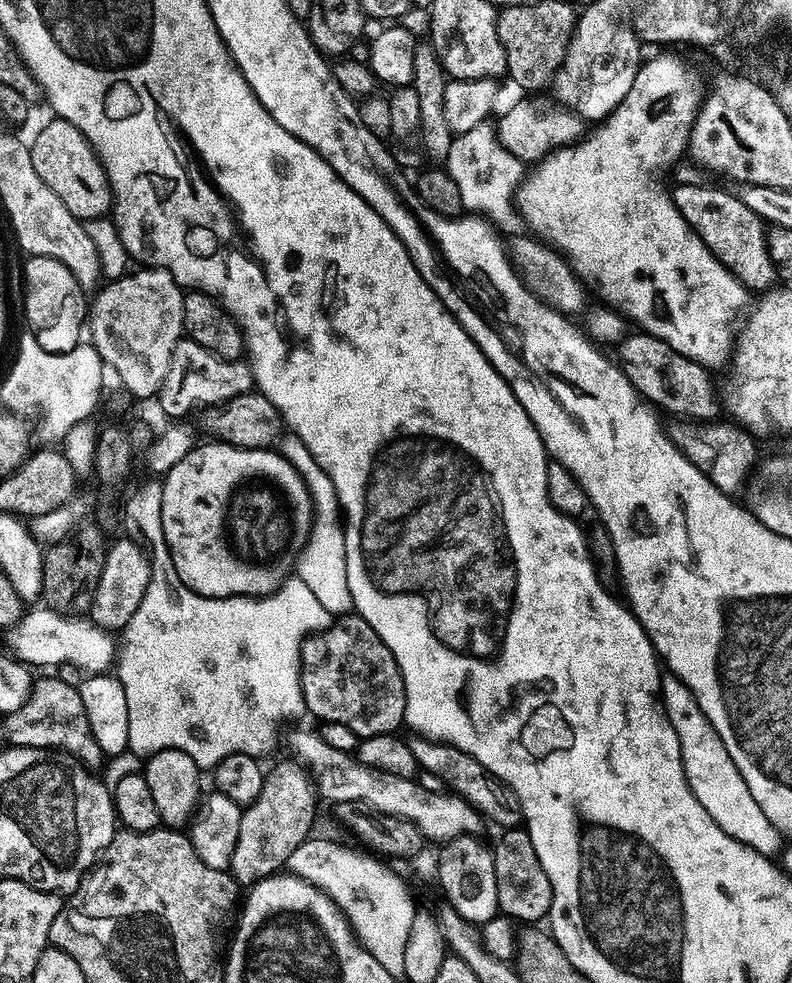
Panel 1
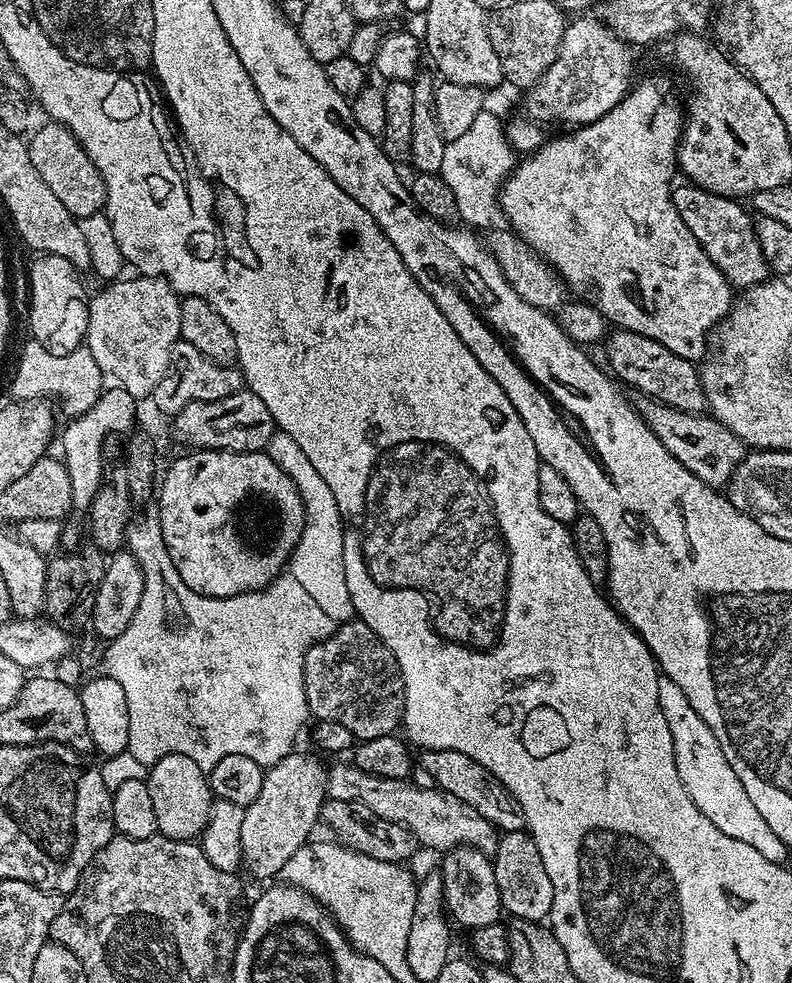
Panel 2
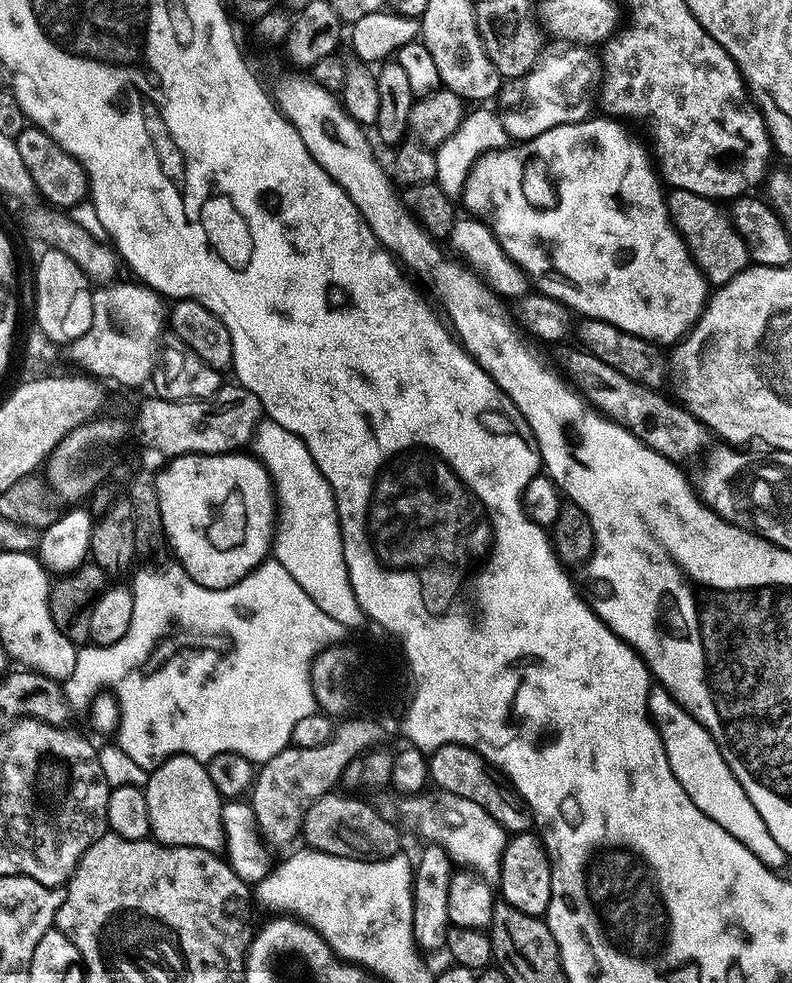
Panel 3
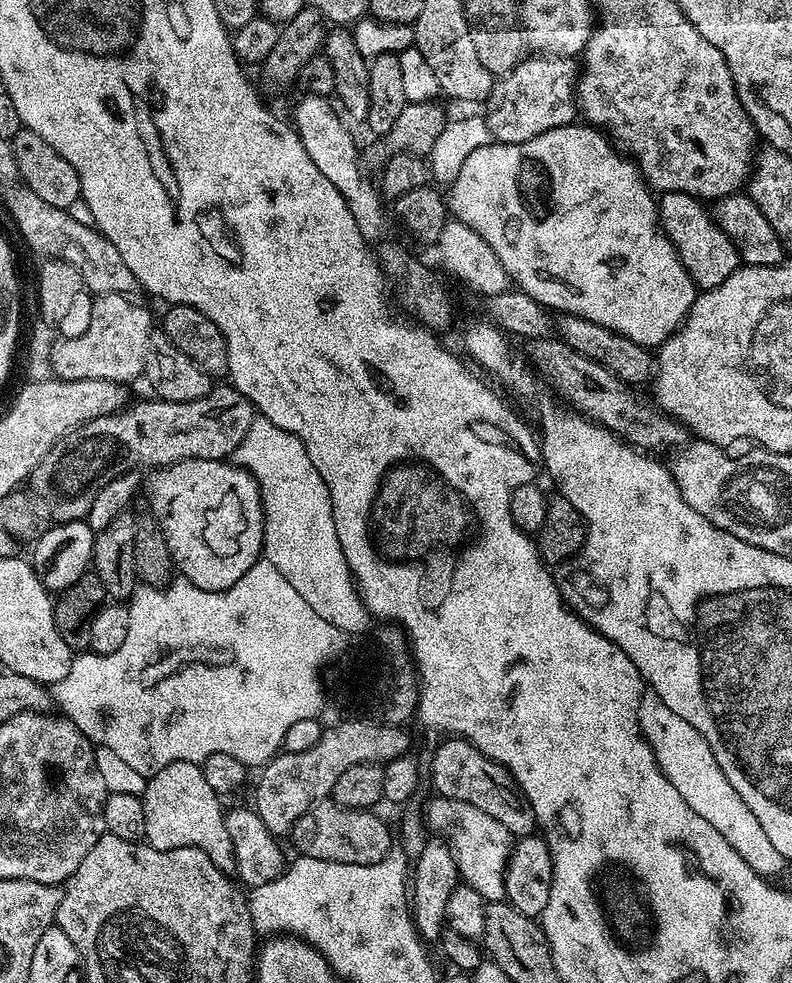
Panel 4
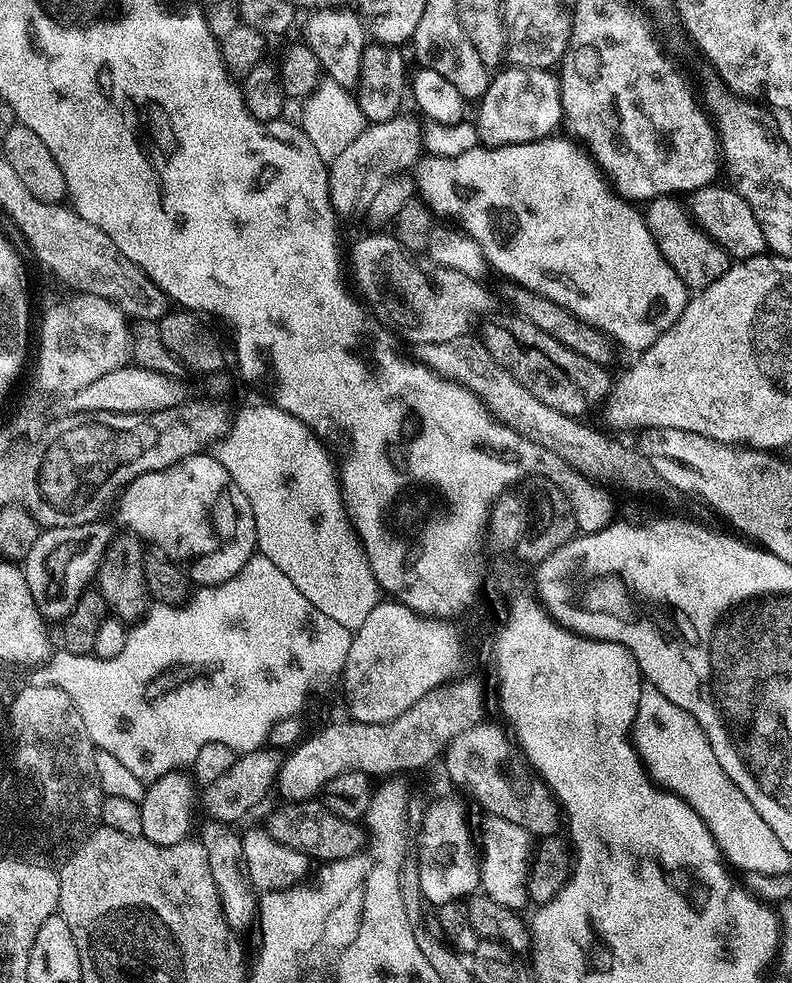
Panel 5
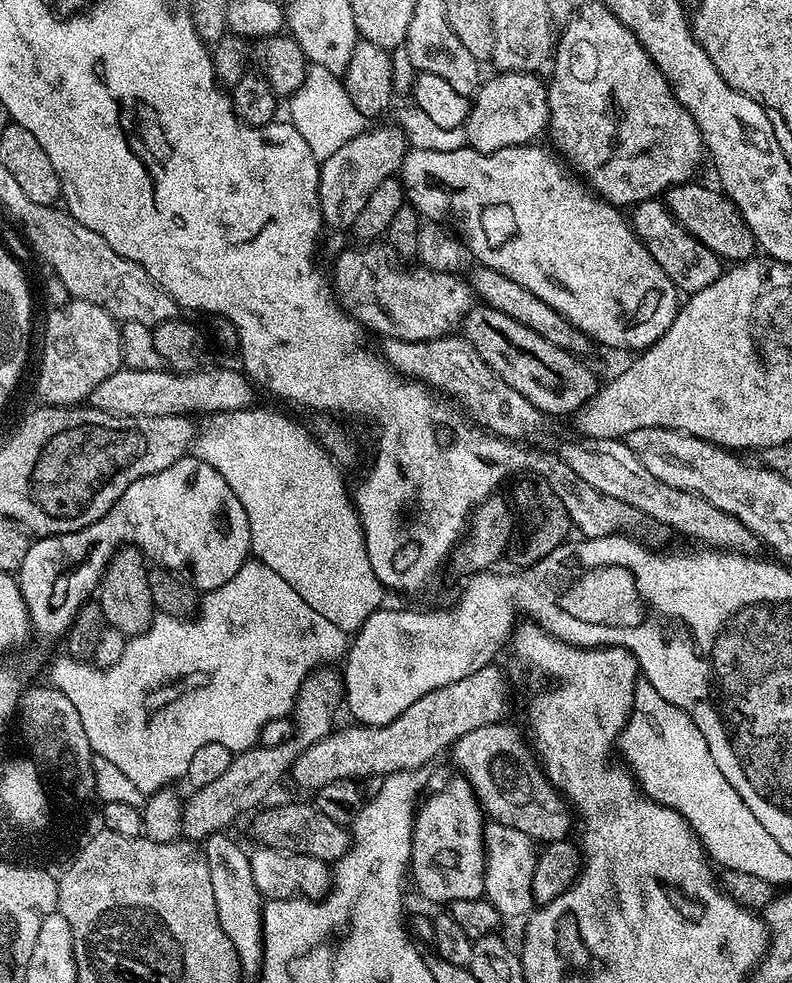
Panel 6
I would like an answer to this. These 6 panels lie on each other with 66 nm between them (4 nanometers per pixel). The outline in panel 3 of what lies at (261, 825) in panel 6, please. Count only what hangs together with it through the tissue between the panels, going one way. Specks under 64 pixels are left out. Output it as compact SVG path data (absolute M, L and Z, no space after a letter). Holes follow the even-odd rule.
M336 790L327 792L322 798L314 801L310 810L306 810L302 840L305 840L303 843L307 847L313 848L315 852L355 860L388 860L392 856L401 855L401 829L385 816L383 811L376 809L375 812L366 801L359 800L356 794L339 796L338 793Z

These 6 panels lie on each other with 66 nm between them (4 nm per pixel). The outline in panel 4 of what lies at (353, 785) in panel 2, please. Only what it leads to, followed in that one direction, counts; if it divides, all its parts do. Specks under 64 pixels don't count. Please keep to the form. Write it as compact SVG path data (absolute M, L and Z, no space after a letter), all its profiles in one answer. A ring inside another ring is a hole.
M442 795L429 799L423 813L427 831L439 834L446 841L463 883L478 890L485 901L505 899L504 872L508 869L508 856L514 843L512 832L506 830L502 822L490 818L490 814L482 814L478 806L470 806L470 802L458 802Z

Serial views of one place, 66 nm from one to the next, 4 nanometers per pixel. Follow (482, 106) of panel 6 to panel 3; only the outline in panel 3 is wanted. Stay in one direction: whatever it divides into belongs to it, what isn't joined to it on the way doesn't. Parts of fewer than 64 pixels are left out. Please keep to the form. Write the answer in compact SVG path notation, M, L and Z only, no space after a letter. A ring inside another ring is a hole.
M580 43L564 46L561 52L541 55L525 76L509 80L500 89L498 115L513 141L533 140L554 126L566 126L589 119L594 108L594 90L602 79L602 60L591 47Z

